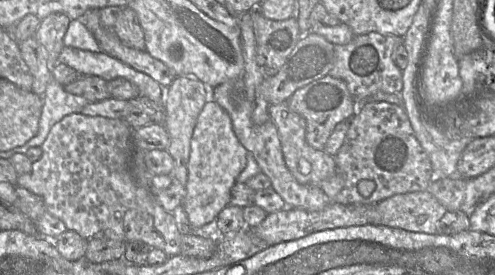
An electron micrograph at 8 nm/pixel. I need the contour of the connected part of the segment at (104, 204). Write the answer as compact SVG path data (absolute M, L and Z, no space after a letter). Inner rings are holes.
M81 113L65 116L50 130L42 144L42 155L32 163L31 171L18 175L16 186L40 196L46 211L60 219L67 230L74 231L84 239L96 235L125 243L140 241L152 249L162 250L168 257L182 254L181 234L172 213L166 212L155 200L148 187L138 185L129 170L129 158L133 147L131 129L123 120L91 117Z

